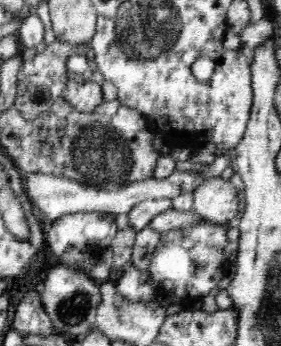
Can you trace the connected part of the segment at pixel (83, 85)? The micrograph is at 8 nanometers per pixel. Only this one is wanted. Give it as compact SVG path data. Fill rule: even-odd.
M81 78L68 80L62 95L79 113L93 112L105 100L101 84Z

